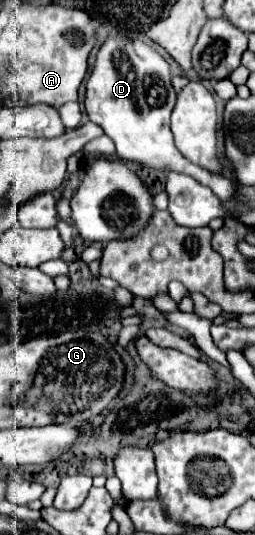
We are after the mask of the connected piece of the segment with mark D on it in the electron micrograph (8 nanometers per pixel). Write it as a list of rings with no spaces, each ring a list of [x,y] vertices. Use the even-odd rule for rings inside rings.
[[[108,37],[100,47],[96,65],[86,83],[86,113],[92,123],[114,141],[120,159],[136,161],[156,171],[178,171],[194,177],[198,183],[210,187],[220,201],[230,201],[235,195],[236,183],[228,177],[214,177],[206,169],[190,163],[172,141],[170,113],[176,101],[170,83],[168,63],[146,43],[130,41],[126,37]]]

